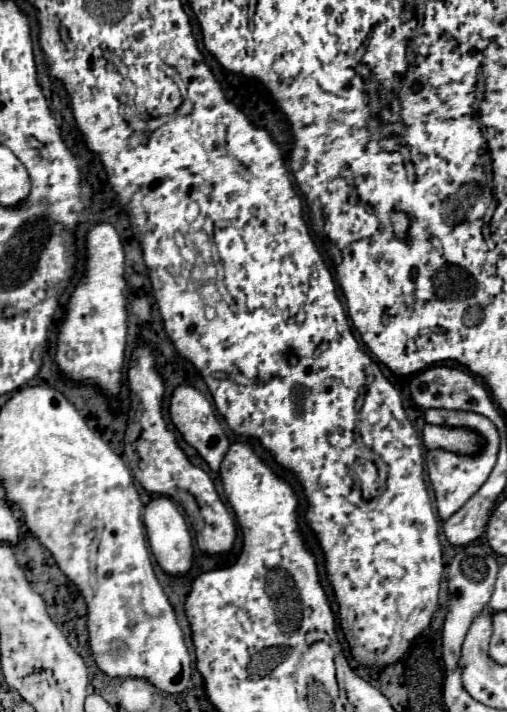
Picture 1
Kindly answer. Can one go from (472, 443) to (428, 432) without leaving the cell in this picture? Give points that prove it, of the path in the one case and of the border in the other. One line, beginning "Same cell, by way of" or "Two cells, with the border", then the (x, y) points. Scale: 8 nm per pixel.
Same cell, by way of (450, 443)

